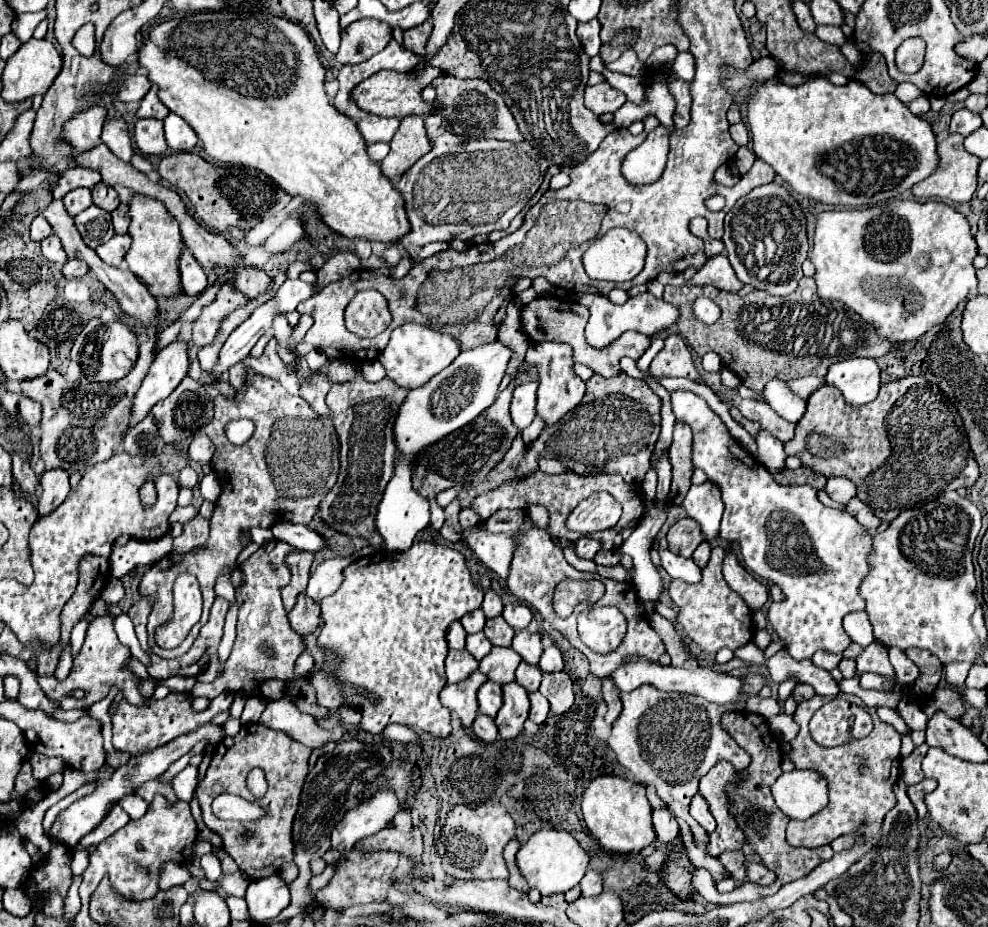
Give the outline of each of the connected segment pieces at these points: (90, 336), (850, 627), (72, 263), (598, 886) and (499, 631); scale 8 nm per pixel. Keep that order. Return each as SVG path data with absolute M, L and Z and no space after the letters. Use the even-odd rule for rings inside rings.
M94 318L78 334L78 338L72 346L70 358L80 366L82 374L94 382L120 380L132 370L132 366L138 358L138 340L136 340L136 334L128 326L124 326L120 322L102 324L100 320Z
M852 612L852 614L848 614L844 618L844 630L860 646L868 646L868 644L874 642L872 626L868 622L868 614L866 612Z
M68 260L62 268L62 274L66 278L78 278L78 276L84 276L88 272L88 266L86 262L80 262L80 260Z
M588 870L580 882L582 896L598 896L602 892L602 878L596 870Z
M502 616L492 618L492 620L486 620L484 634L486 634L486 638L488 638L494 646L510 646L510 642L512 642L512 638L514 638L514 630L504 622Z

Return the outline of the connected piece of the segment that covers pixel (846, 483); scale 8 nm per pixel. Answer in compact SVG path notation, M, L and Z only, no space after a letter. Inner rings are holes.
M832 476L826 480L826 492L834 502L846 504L852 496L856 496L856 486L844 476Z

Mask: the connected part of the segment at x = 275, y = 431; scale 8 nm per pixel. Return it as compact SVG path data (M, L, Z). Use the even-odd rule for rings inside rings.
M258 374L248 376L248 386L236 392L236 402L228 402L224 396L214 398L214 420L206 426L206 436L216 446L210 464L222 482L222 494L210 518L210 538L206 546L186 554L168 554L168 558L152 564L142 574L138 588L142 598L152 600L152 610L148 616L148 644L150 650L162 658L178 658L186 648L192 646L200 628L208 622L210 606L216 600L216 580L224 570L236 568L238 554L250 544L250 530L254 526L272 528L278 522L308 524L320 510L324 494L328 494L328 490L336 484L340 470L340 440L336 438L332 420L328 416L316 414L308 402L304 402L304 398L288 394L276 380ZM240 418L252 420L256 430L246 444L234 446L226 438L226 426L228 422ZM184 570L196 574L204 596L204 610L200 622L192 626L184 642L166 650L156 646L154 633L158 626L166 624L174 614L172 582L174 574Z

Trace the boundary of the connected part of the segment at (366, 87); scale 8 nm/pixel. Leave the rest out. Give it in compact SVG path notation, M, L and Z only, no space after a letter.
M426 66L422 72L418 74L398 74L398 72L392 72L392 70L380 70L376 74L372 74L372 78L366 78L364 82L356 84L356 88L352 90L352 100L356 102L356 106L360 106L362 110L368 110L370 114L376 114L376 116L410 116L410 114L420 114L420 116L426 116L430 114L432 106L434 104L426 104L422 98L420 98L420 90L426 88L436 76L442 73L439 68L434 66Z

